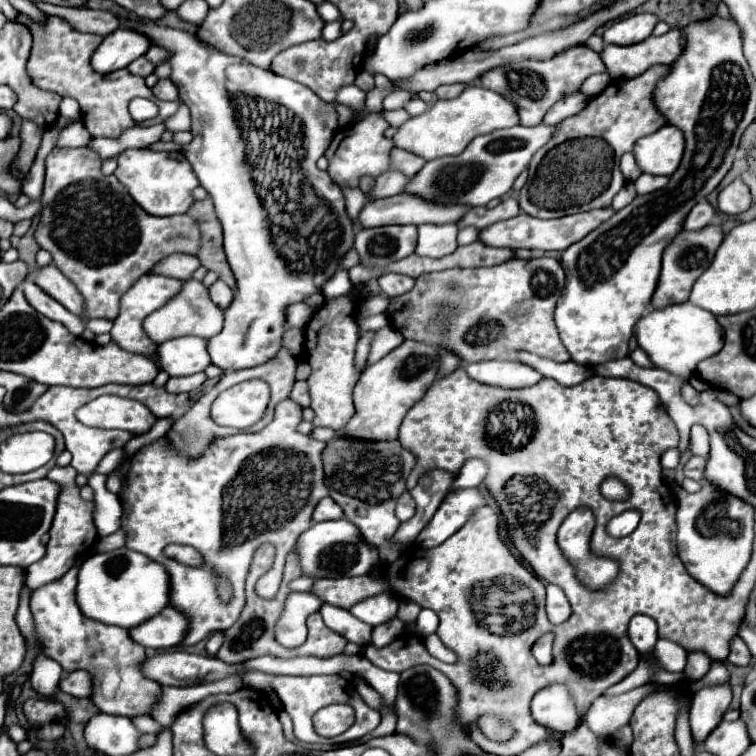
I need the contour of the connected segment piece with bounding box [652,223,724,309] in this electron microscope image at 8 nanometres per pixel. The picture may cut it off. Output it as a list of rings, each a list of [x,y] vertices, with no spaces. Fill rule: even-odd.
[[[710,223],[698,231],[686,231],[686,229],[680,231],[670,241],[670,245],[664,249],[658,287],[652,295],[652,309],[660,309],[660,307],[666,307],[672,303],[688,301],[694,281],[700,277],[700,273],[704,273],[708,269],[708,265],[714,259],[718,245],[722,243],[722,239],[724,239],[724,233],[722,233],[722,227],[718,223]]]

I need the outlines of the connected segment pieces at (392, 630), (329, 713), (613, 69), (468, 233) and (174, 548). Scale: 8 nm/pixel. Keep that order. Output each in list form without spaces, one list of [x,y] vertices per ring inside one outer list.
[[[392,619],[388,623],[378,625],[378,629],[374,629],[372,633],[372,645],[376,647],[386,647],[390,645],[396,637],[400,637],[404,631],[404,623],[400,619]]]
[[[328,705],[314,713],[314,729],[322,737],[334,737],[344,733],[354,723],[354,709],[350,705]]]
[[[670,29],[662,37],[650,35],[636,45],[606,45],[600,55],[612,79],[630,79],[642,75],[652,63],[674,63],[682,51],[684,33]]]
[[[464,227],[460,229],[458,233],[458,245],[468,245],[468,243],[474,243],[478,239],[480,231],[476,227]]]
[[[168,545],[164,549],[164,553],[180,563],[186,563],[186,565],[192,565],[192,567],[202,566],[202,555],[192,549],[192,547],[186,547],[186,545]]]

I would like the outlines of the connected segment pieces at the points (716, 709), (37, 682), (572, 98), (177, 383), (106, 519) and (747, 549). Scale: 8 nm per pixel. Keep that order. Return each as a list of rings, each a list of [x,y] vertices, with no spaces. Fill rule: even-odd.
[[[716,685],[706,687],[694,693],[692,707],[690,707],[690,733],[692,741],[702,747],[704,739],[720,725],[728,705],[732,701],[730,685]]]
[[[38,653],[30,673],[30,683],[34,691],[44,697],[52,697],[58,691],[60,679],[62,679],[62,667],[44,653]]]
[[[574,93],[574,95],[568,95],[564,99],[560,99],[544,117],[544,123],[548,125],[558,125],[560,121],[572,117],[572,115],[578,115],[584,107],[588,105],[588,95],[584,93]]]
[[[196,373],[196,375],[188,375],[188,377],[172,377],[166,383],[166,391],[168,393],[184,393],[184,391],[192,391],[196,387],[200,387],[206,381],[206,373]]]
[[[92,473],[88,479],[88,485],[94,489],[94,501],[96,501],[96,515],[94,523],[98,527],[98,535],[106,537],[120,529],[120,517],[122,517],[122,503],[118,495],[110,493],[106,489],[106,475]]]
[[[706,481],[702,483],[702,491],[694,494],[680,487],[677,498],[678,555],[686,571],[712,593],[730,595],[752,555],[754,507],[708,487]]]

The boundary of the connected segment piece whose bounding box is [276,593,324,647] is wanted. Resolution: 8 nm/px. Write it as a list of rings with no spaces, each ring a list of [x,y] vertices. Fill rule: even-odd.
[[[290,593],[284,615],[276,625],[276,639],[284,647],[298,647],[306,637],[306,617],[322,607],[322,599],[314,593]]]

